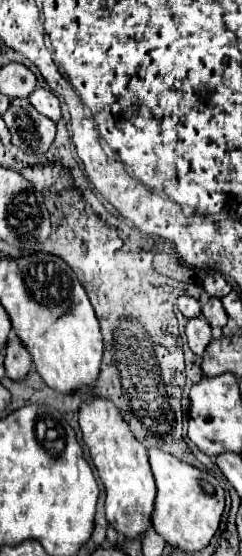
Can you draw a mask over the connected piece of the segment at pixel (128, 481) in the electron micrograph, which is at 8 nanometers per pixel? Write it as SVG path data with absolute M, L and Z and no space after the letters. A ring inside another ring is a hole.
M101 397L83 403L79 409L79 425L83 433L83 443L89 447L91 461L97 467L99 479L107 491L107 521L109 525L127 539L141 537L153 527L155 511L155 481L149 469L145 447L133 437L129 425L121 419L117 407Z

